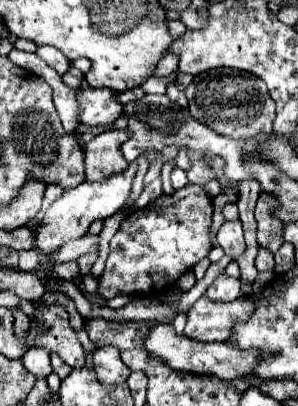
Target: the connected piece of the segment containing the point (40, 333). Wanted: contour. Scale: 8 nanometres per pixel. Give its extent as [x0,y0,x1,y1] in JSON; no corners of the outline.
[31,306,85,368]

